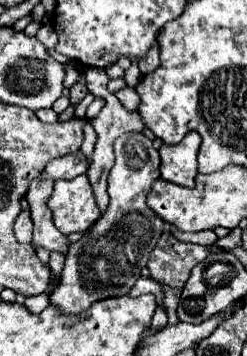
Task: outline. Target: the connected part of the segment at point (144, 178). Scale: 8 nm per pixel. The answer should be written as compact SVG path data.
M143 133L121 135L115 139L113 149L115 165L107 179L109 207L79 241L71 243L59 285L49 295L51 305L61 315L77 315L99 299L127 295L141 277L141 269L147 265L159 235L165 231L163 219L147 205L147 193L159 179L157 149Z

